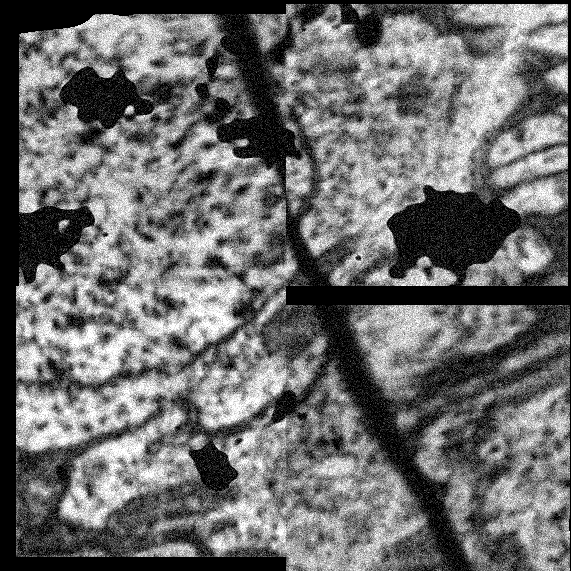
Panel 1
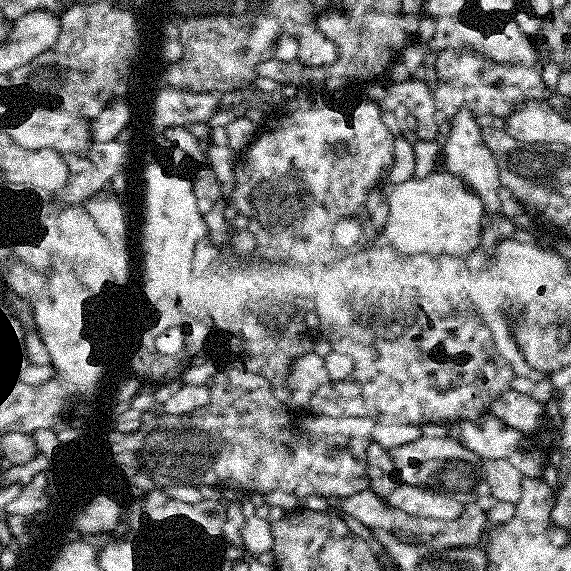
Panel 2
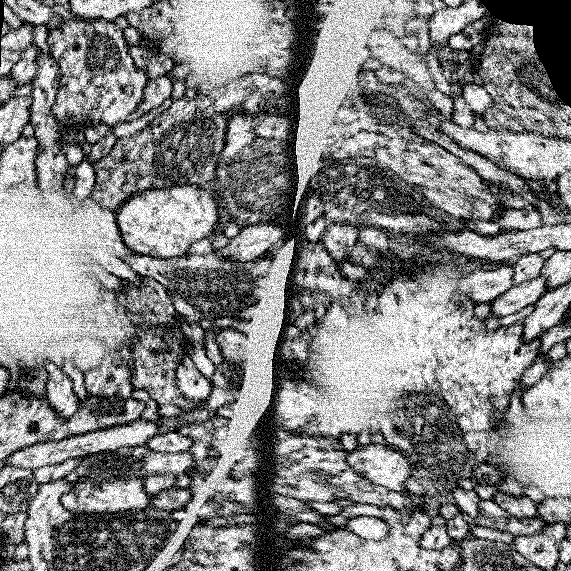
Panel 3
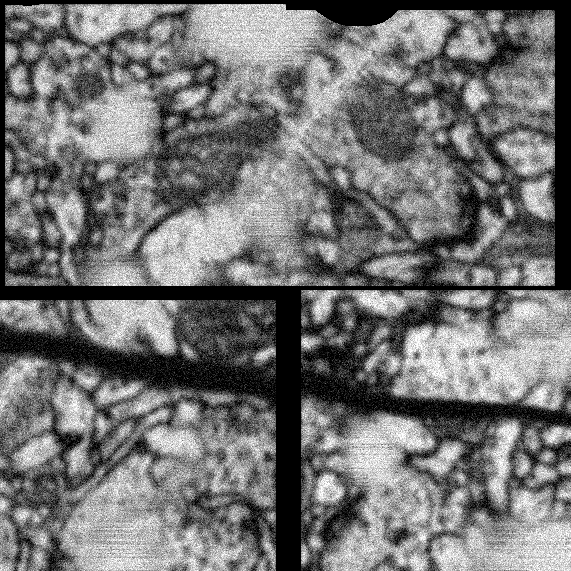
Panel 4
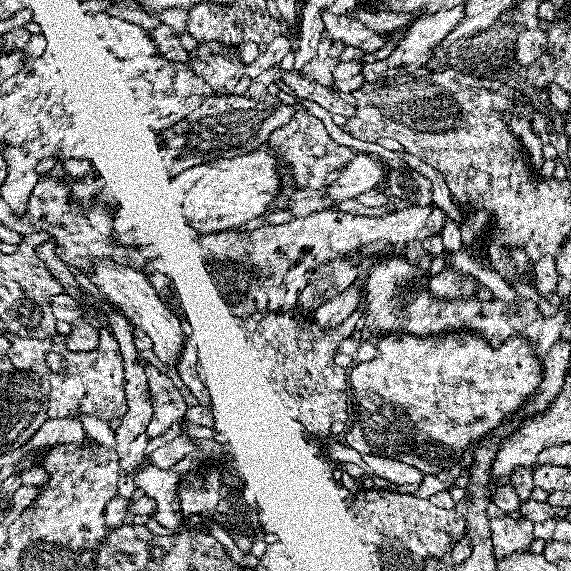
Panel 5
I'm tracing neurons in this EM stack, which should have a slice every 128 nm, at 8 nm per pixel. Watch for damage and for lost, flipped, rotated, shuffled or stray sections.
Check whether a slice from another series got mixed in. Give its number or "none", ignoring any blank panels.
1

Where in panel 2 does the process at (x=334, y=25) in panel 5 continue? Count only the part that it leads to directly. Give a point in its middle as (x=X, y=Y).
(x=88, y=171)

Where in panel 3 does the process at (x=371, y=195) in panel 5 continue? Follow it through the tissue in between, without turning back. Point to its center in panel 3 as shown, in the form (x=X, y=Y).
(x=316, y=230)

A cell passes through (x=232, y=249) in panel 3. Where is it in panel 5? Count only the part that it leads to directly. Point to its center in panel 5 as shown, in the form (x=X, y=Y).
(x=362, y=175)

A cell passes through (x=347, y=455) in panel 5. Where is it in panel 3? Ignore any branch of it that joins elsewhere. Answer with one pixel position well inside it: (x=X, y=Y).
(x=437, y=540)

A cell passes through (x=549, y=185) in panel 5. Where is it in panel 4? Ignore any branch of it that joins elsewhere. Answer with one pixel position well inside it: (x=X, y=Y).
(x=387, y=142)

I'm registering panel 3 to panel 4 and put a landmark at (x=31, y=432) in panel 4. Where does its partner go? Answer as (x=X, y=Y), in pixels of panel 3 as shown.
(x=16, y=445)

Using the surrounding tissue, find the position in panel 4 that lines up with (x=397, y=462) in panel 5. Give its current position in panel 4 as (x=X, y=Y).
(x=417, y=434)

